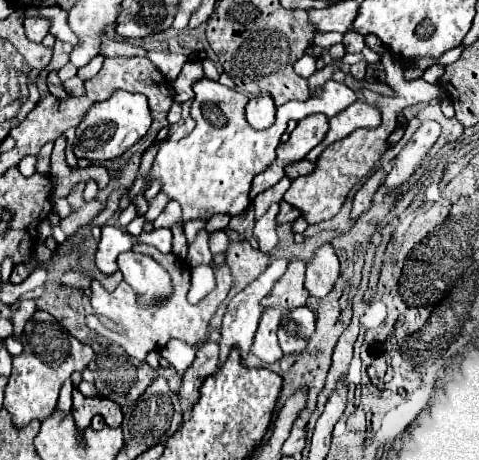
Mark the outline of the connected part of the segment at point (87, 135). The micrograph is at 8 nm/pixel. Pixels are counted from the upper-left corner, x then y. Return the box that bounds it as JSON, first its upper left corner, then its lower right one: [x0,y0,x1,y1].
[75,91,151,161]

